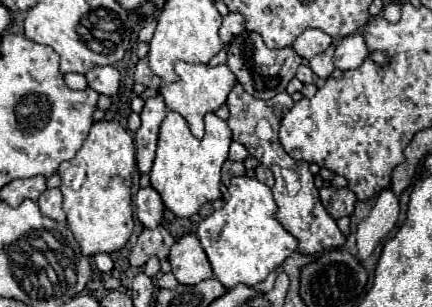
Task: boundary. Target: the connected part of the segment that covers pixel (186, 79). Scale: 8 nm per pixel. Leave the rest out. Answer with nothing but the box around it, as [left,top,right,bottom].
[161,62,237,140]

